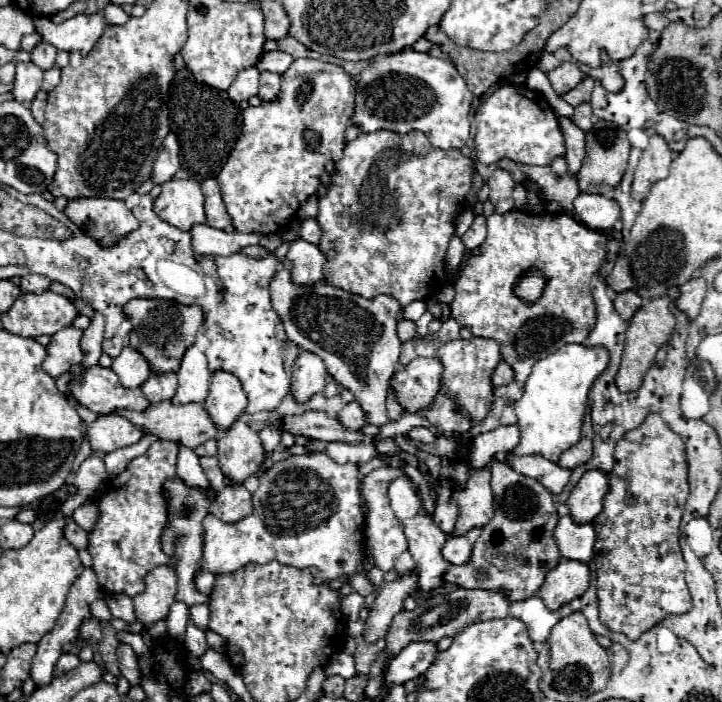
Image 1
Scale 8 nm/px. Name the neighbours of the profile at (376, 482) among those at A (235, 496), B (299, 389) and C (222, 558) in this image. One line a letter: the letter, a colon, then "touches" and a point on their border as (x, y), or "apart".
A: apart
B: apart
C: touches (365, 516)

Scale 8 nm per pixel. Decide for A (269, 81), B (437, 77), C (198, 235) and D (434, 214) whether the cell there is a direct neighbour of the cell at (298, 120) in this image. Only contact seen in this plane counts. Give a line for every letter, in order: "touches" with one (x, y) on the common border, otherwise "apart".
A: touches (278, 92)
B: touches (355, 100)
C: touches (248, 232)
D: touches (342, 152)

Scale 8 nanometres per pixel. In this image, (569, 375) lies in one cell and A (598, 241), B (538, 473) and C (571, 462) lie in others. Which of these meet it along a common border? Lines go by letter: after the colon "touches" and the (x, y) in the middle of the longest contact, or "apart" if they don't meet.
A: touches (533, 365)
B: touches (529, 455)
C: touches (580, 433)

